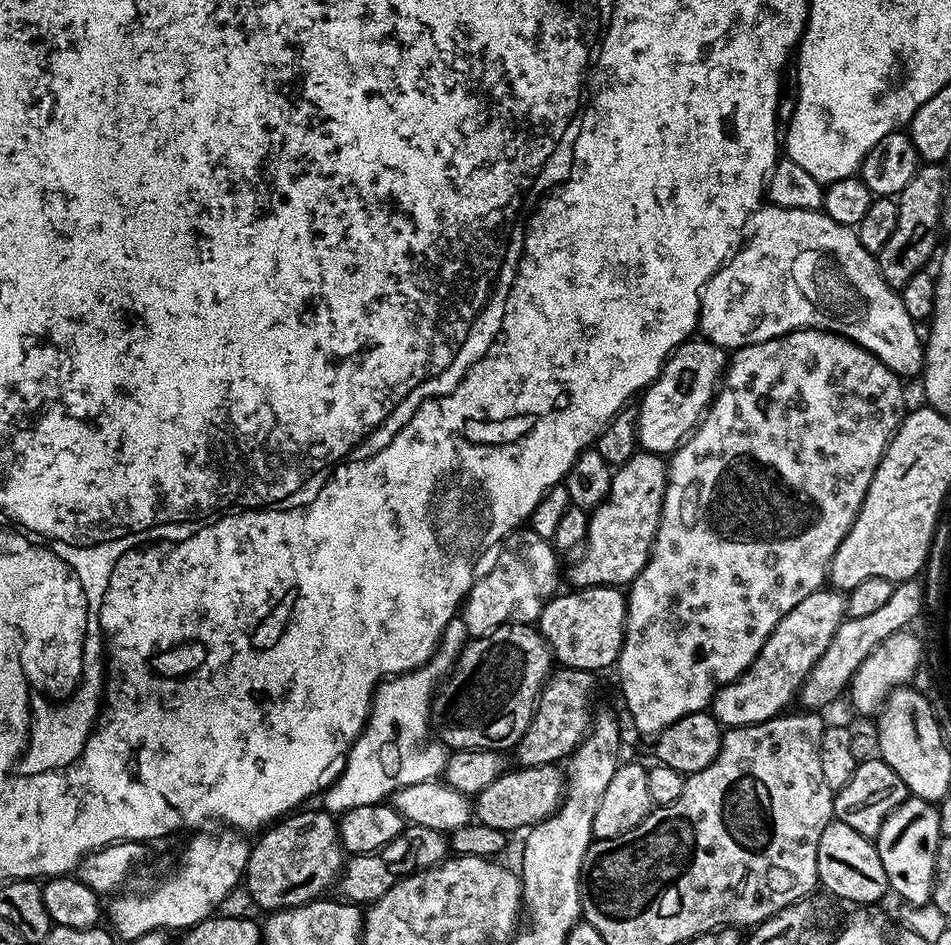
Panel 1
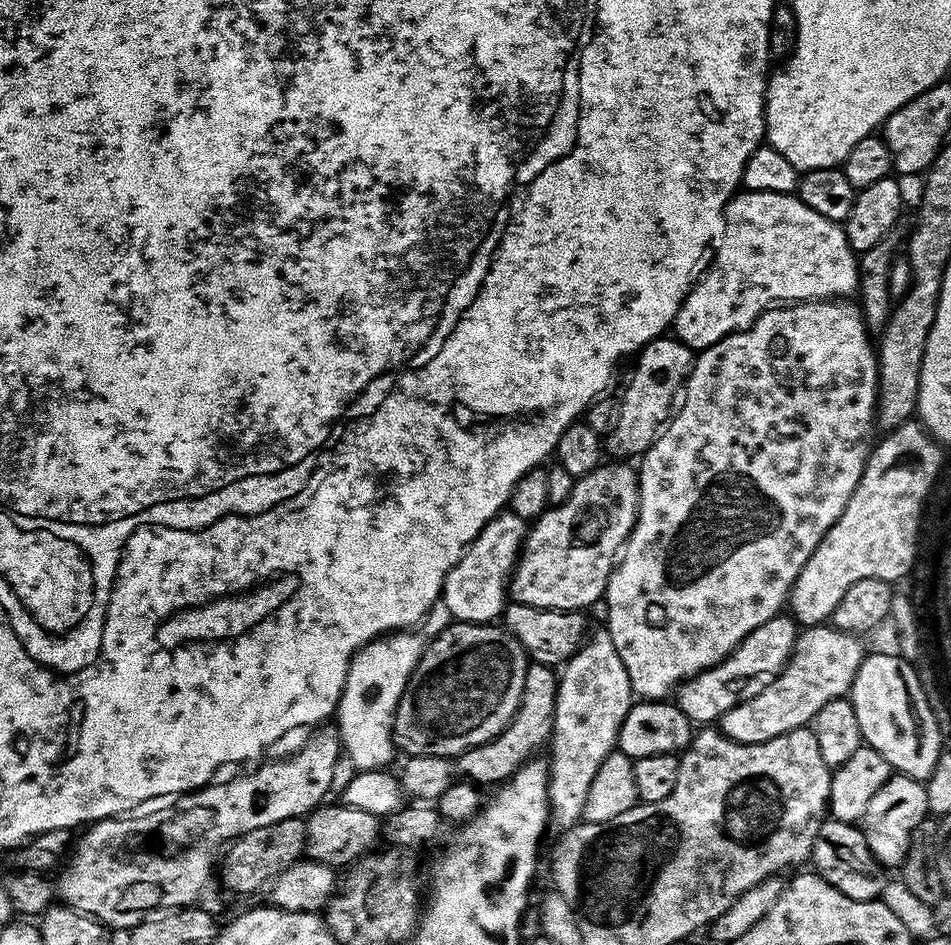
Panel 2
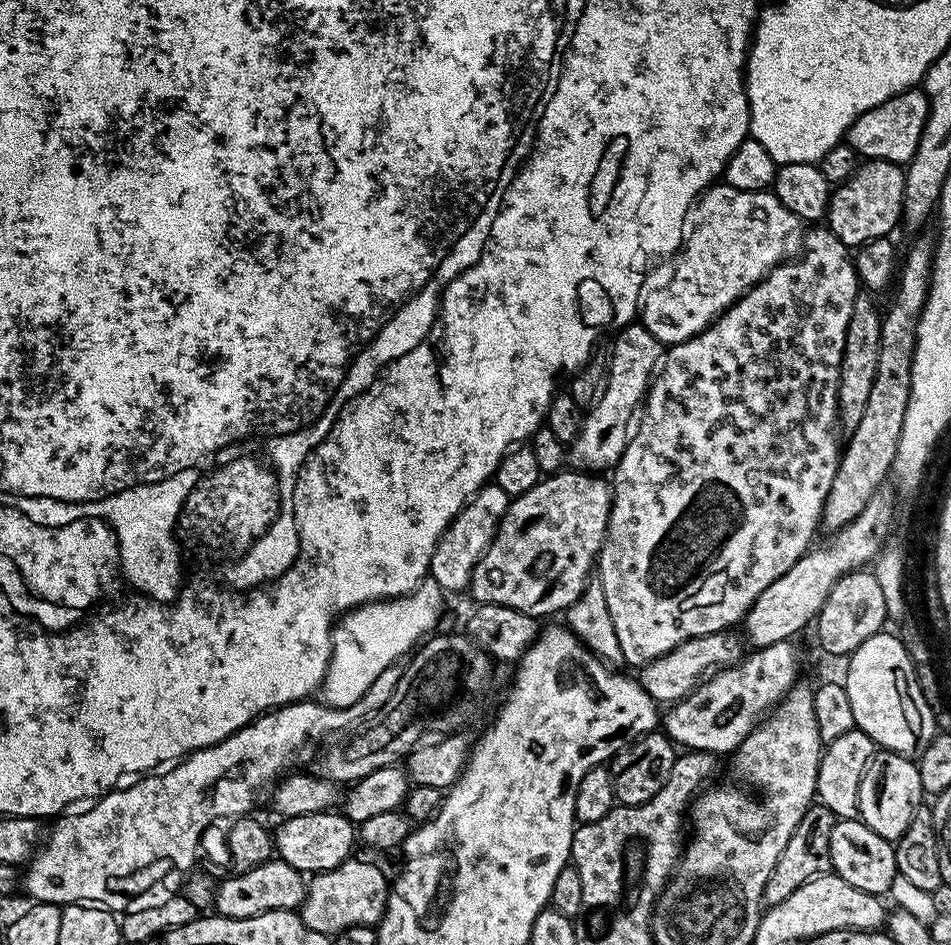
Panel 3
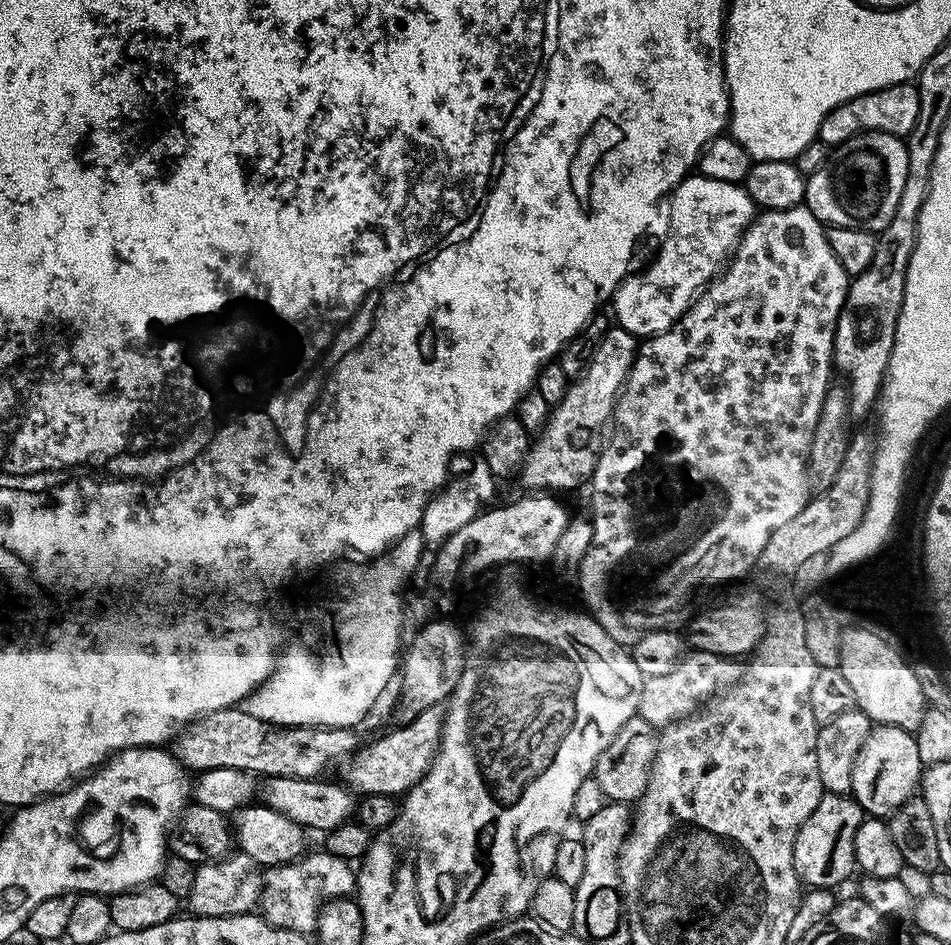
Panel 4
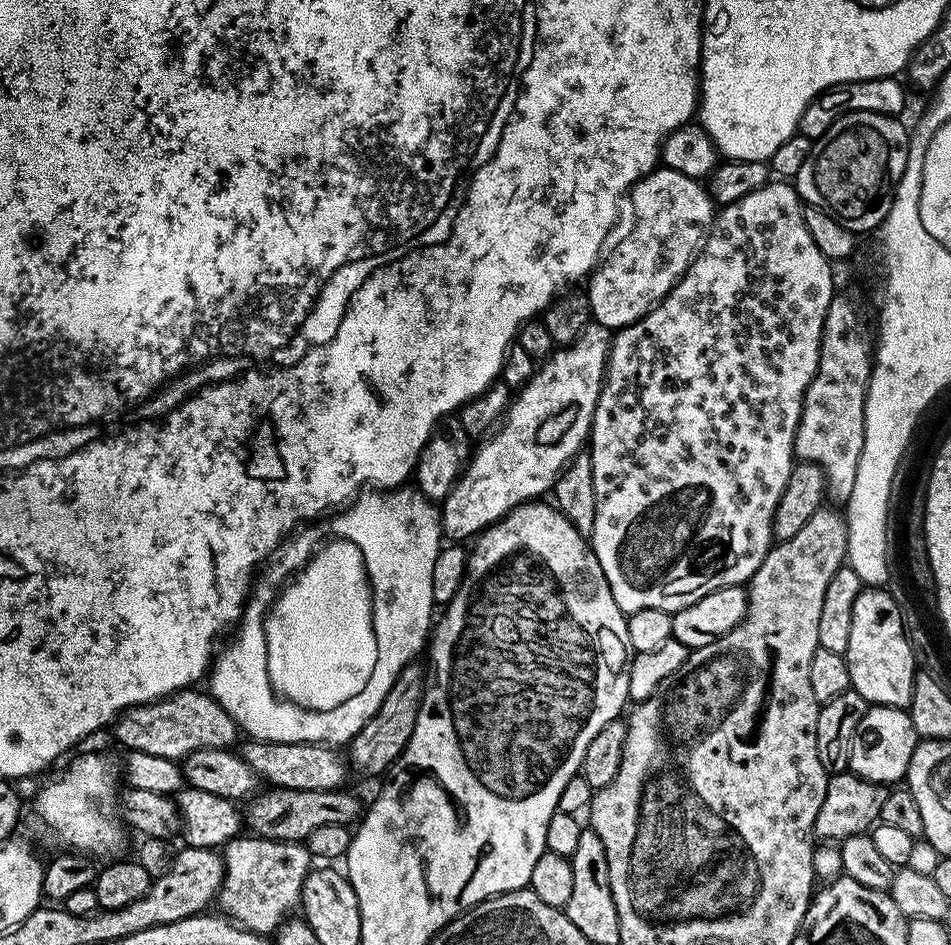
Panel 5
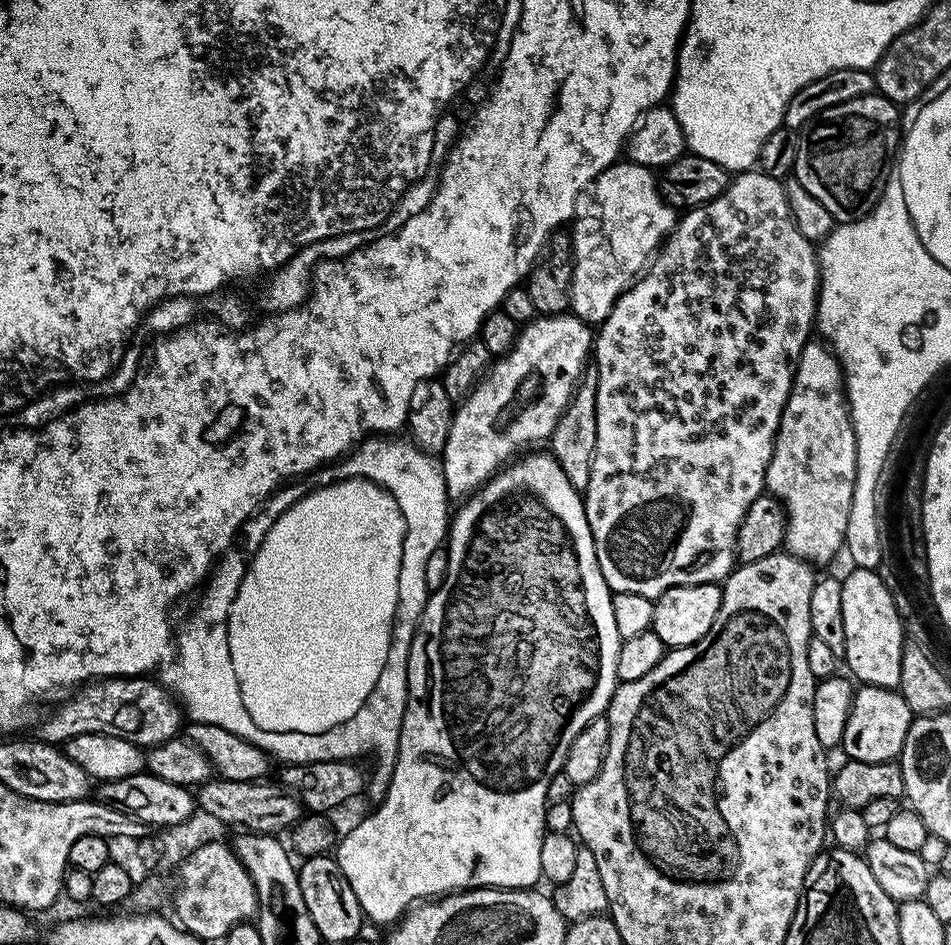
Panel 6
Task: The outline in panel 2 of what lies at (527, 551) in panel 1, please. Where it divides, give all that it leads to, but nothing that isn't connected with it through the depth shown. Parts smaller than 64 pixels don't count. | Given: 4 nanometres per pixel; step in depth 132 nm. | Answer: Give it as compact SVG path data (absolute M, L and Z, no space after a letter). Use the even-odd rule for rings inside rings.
M511 510L498 513L482 526L455 566L444 575L442 608L453 621L461 624L487 624L503 613L510 592L512 569L520 559L525 535L526 521L518 518L518 514Z

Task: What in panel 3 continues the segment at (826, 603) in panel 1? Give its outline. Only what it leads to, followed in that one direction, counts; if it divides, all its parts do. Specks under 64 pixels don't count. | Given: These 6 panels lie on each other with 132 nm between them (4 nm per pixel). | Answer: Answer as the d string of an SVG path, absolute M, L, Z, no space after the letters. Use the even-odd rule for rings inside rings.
M725 630L706 634L698 638L690 638L678 646L674 646L674 650L643 665L639 669L638 679L640 685L646 690L646 694L650 694L650 698L655 700L657 705L671 706L677 700L684 700L689 696L709 674L740 663L745 655L746 644L739 631Z

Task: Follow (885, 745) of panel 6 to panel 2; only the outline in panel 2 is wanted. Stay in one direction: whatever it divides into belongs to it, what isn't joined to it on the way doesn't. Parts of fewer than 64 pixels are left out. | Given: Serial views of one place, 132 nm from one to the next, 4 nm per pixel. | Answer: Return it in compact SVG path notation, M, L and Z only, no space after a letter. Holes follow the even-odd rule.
M894 774L886 782L886 786L882 786L882 790L878 790L874 798L870 798L870 806L866 808L862 821L862 831L881 864L893 866L892 864L900 864L907 858L908 851L912 848L912 835L929 816L927 787L910 776Z

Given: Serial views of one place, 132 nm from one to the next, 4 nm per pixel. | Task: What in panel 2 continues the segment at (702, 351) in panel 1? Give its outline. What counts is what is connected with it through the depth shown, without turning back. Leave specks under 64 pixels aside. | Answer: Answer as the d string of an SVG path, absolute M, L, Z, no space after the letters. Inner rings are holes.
M672 334L659 336L640 349L635 357L636 365L632 368L632 377L624 388L620 408L618 404L618 411L615 413L616 425L606 437L606 452L607 455L608 452L612 455L609 457L643 457L645 450L656 441L664 425L668 423L674 411L674 401L692 369L693 359L693 349L687 348Z

